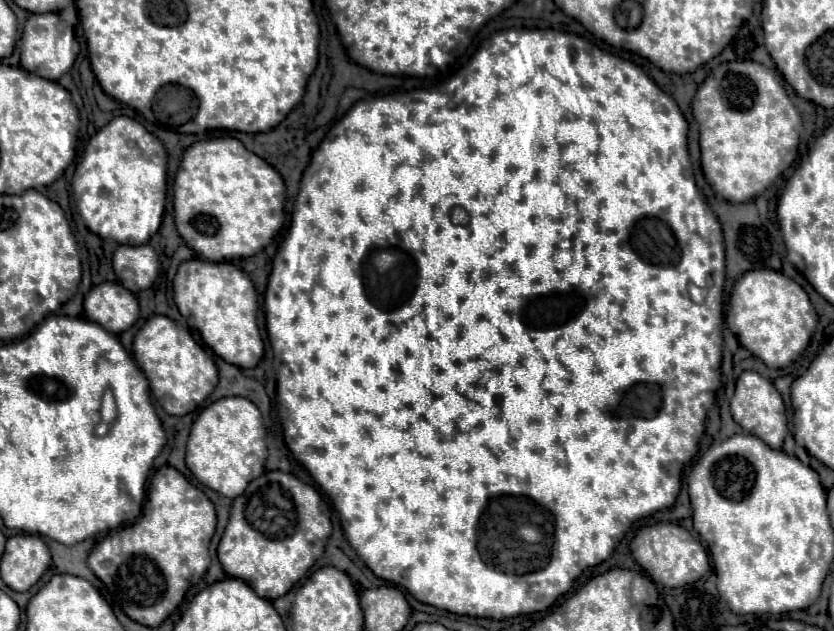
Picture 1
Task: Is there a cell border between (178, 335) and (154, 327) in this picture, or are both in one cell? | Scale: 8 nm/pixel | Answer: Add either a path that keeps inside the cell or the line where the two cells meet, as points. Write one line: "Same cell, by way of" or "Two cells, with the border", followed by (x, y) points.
Same cell, by way of (167, 323)

